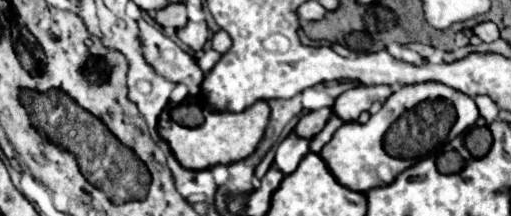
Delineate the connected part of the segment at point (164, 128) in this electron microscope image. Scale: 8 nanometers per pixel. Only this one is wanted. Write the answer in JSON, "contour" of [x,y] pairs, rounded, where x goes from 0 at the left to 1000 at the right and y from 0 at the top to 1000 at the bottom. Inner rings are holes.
{"contour":[[[503,468],[499,486],[491,486],[472,523],[405,514],[397,579],[358,588],[358,579],[346,579],[335,551],[331,505],[323,505],[311,532],[311,625],[331,662],[331,681],[339,681],[339,708],[346,718],[358,773],[389,792],[389,782],[413,782],[429,755],[460,755],[487,727],[507,671],[507,653],[515,644],[526,542],[530,542],[530,495],[523,486],[523,468]]]}

